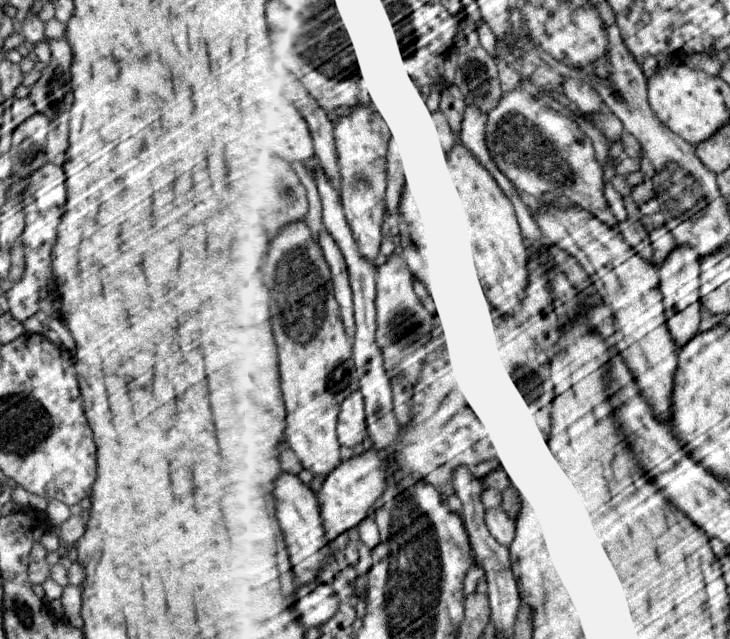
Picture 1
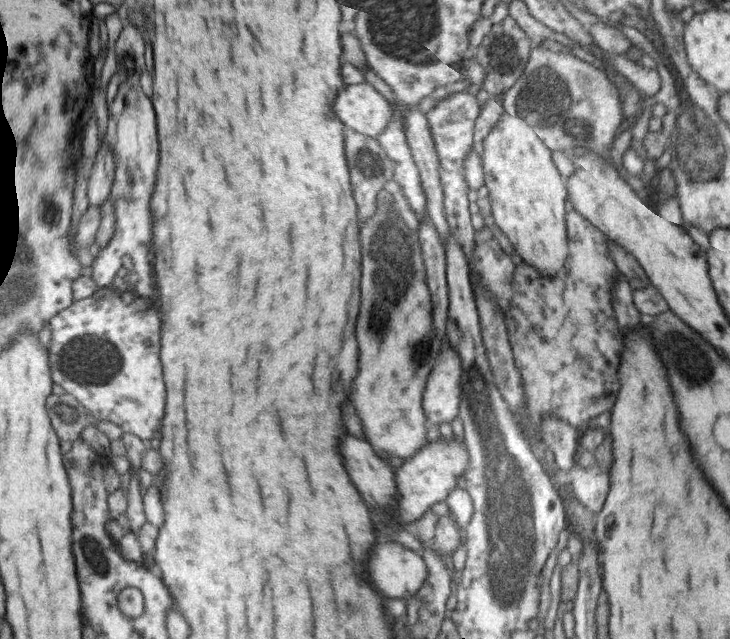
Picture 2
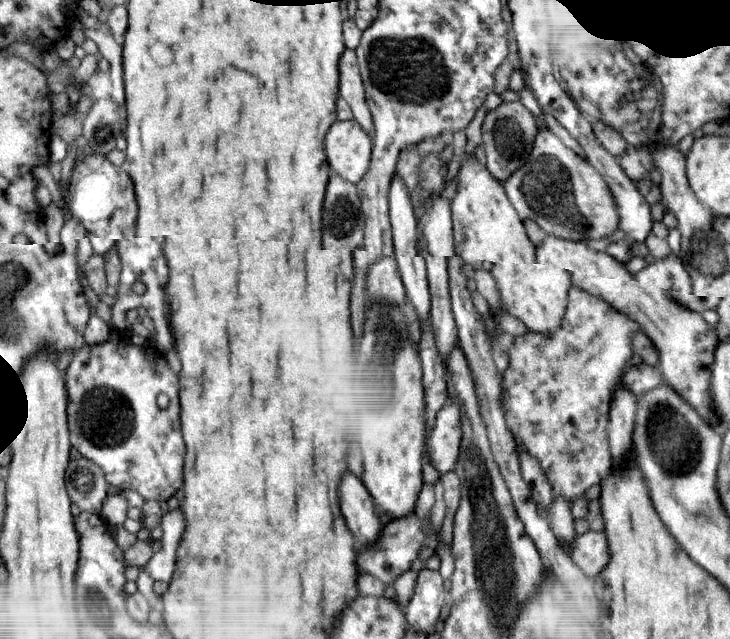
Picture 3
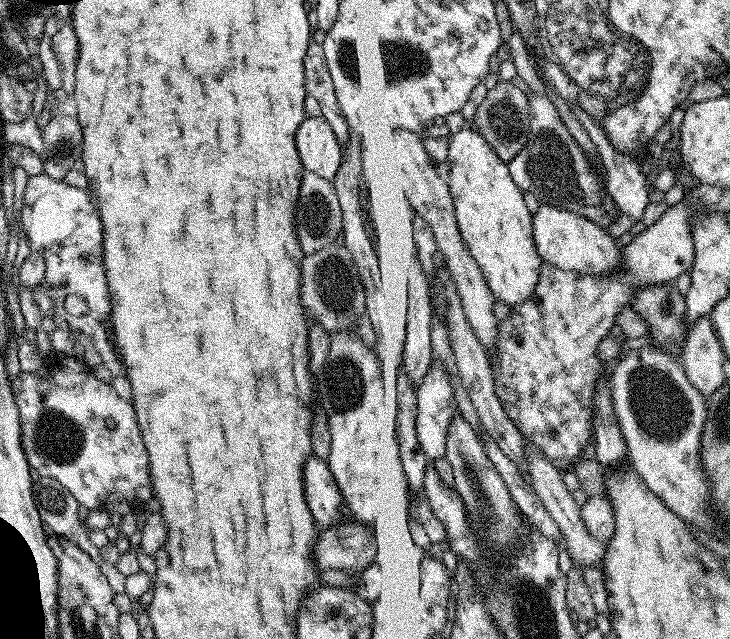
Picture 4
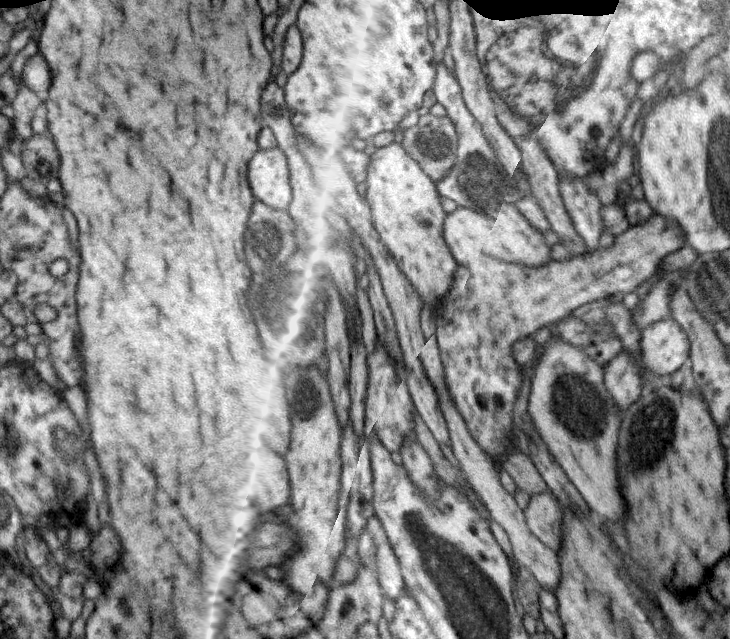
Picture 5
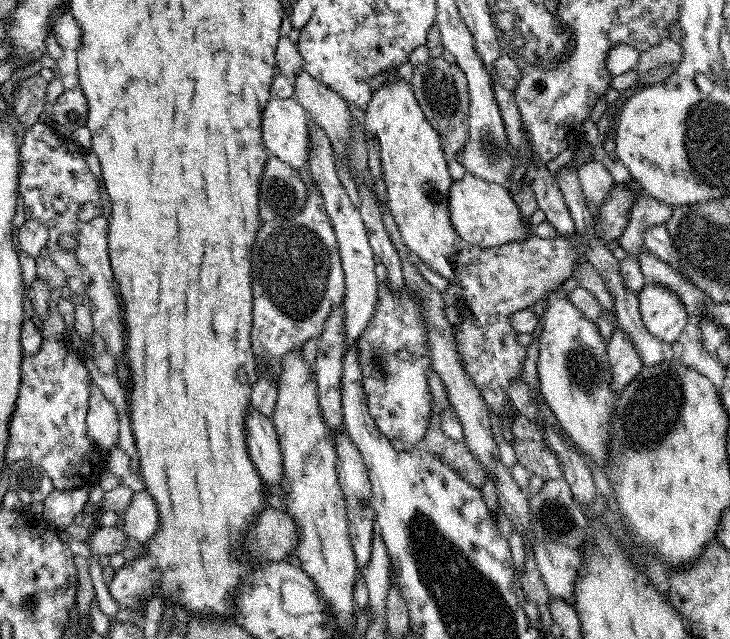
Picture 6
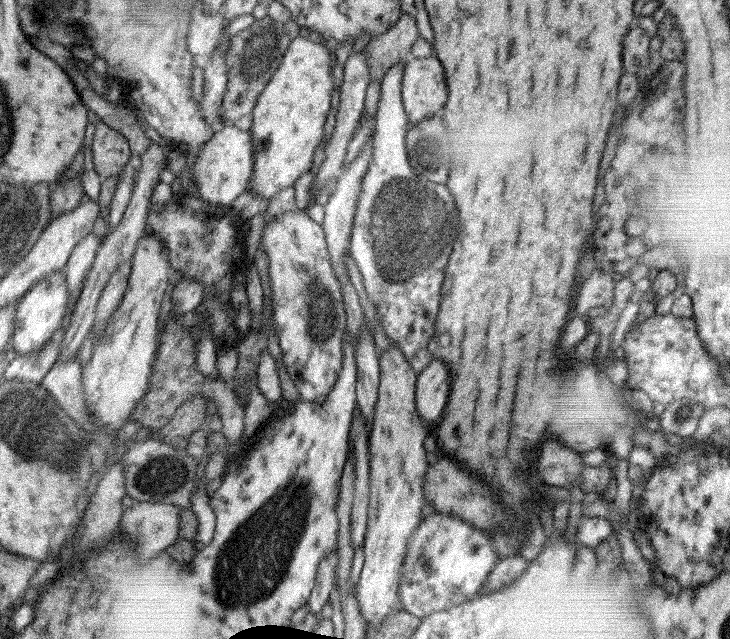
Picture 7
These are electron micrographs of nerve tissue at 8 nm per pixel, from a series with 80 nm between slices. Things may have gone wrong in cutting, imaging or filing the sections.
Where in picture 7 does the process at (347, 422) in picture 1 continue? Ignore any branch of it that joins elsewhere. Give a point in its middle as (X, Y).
(310, 315)

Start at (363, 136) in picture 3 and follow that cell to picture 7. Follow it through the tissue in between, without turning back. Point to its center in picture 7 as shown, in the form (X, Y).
(424, 90)

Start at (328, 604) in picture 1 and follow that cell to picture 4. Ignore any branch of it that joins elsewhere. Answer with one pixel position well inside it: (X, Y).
(334, 624)

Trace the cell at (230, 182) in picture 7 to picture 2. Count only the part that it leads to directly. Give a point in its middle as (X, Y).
(676, 269)

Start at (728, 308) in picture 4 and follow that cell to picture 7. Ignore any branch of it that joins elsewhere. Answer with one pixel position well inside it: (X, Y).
(40, 313)

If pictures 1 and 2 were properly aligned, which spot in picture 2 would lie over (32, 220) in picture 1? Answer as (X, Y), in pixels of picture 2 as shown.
(126, 160)

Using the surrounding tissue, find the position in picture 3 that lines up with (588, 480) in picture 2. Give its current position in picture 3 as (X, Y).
(578, 549)

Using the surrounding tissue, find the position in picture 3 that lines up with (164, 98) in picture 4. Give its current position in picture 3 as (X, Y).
(201, 86)

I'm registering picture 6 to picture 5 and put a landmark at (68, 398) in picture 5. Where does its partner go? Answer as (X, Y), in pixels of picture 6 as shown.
(109, 370)

